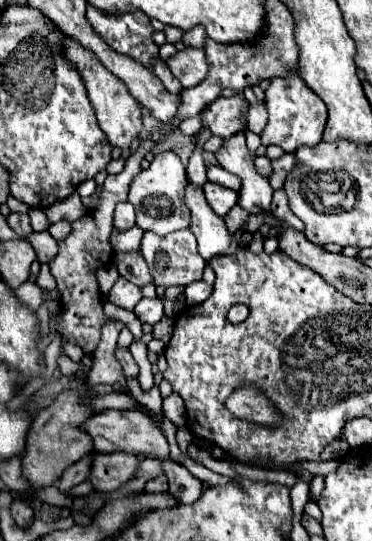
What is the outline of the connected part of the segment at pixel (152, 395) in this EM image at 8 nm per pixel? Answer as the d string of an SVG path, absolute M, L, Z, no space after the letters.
M129 378L127 380L127 388L131 392L131 396L145 404L149 410L153 410L155 414L161 414L161 394L159 394L159 386L153 386L151 390L143 390L139 386L139 378Z

